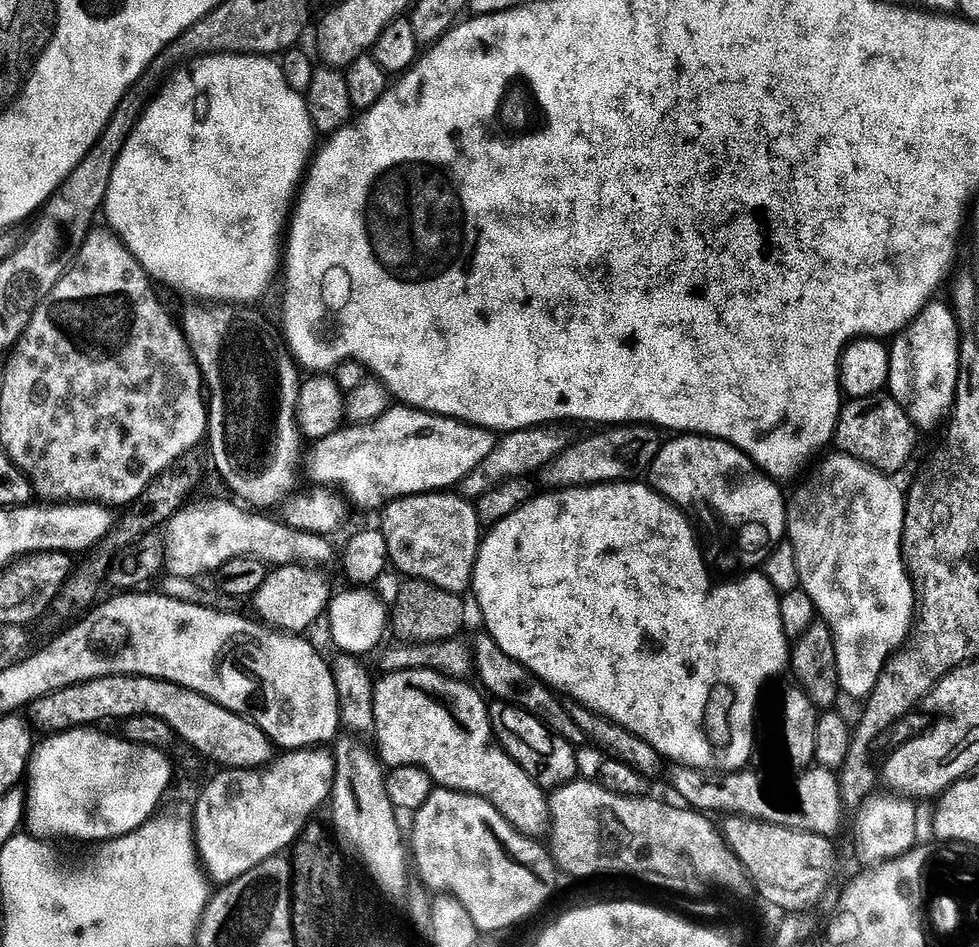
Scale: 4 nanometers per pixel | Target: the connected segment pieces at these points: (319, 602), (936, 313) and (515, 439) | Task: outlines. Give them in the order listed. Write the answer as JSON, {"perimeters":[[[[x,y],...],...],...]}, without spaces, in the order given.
{"perimeters":[[[[286,564],[269,571],[257,592],[250,597],[252,608],[257,612],[259,623],[285,634],[304,634],[316,619],[325,615],[329,605],[330,591],[324,585],[319,571]]],[[[929,302],[908,323],[907,328],[891,341],[888,354],[890,374],[887,391],[892,399],[905,406],[917,404],[921,414],[928,416],[932,424],[938,423],[940,419],[941,423],[951,413],[952,403],[956,400],[962,339],[962,329],[955,311],[947,303],[936,303]]],[[[559,423],[541,424],[534,428],[524,428],[520,432],[507,433],[497,443],[496,449],[490,454],[490,458],[478,466],[458,486],[459,495],[469,498],[479,498],[484,492],[489,492],[494,486],[498,486],[507,480],[513,480],[519,476],[531,477],[531,472],[539,473],[547,464],[552,464],[567,451],[574,443],[574,437],[568,426]]]]}

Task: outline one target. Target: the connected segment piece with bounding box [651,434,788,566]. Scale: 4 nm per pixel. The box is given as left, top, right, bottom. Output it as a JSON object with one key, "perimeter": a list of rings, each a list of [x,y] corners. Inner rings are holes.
{"perimeter":[[[680,434],[661,447],[656,463],[652,465],[651,475],[660,484],[668,480],[673,489],[680,480],[694,480],[693,490],[698,498],[708,500],[732,524],[736,530],[736,540],[744,544],[750,565],[760,566],[760,556],[769,556],[780,544],[785,543],[788,535],[788,506],[786,496],[780,493],[781,485],[761,472],[753,460],[732,444],[711,438],[693,438]],[[692,452],[700,452],[697,458]],[[680,464],[686,464],[681,470]]]}

